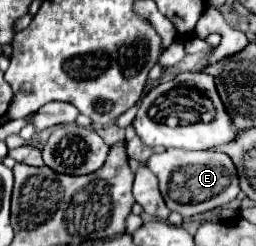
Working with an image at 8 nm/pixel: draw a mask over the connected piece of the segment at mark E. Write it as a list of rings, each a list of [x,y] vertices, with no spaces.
[[[167,149],[165,153],[151,155],[147,161],[151,173],[159,179],[161,195],[171,211],[183,217],[193,217],[217,207],[229,205],[239,193],[239,177],[233,161],[225,153],[213,151],[183,151]]]

